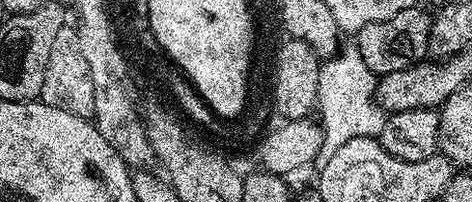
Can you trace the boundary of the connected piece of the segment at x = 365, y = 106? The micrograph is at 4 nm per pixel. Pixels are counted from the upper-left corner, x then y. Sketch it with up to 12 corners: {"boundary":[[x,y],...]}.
{"boundary":[[355,47],[321,64],[316,96],[328,161],[342,143],[379,138],[377,74]]}

